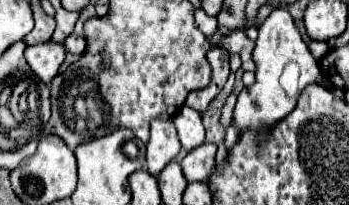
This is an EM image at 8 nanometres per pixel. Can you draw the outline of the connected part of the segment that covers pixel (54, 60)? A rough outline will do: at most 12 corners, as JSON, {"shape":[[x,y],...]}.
{"shape":[[60,42],[26,48],[26,62],[46,84],[66,50]]}

